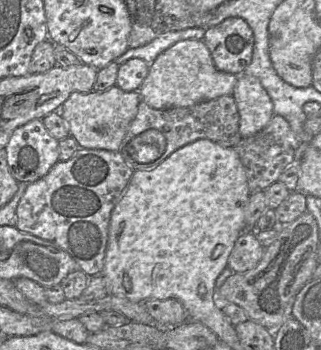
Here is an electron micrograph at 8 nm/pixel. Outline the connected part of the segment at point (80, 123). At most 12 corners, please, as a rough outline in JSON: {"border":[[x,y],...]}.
{"border":[[114,85],[60,106],[84,149],[118,151],[141,101]]}

